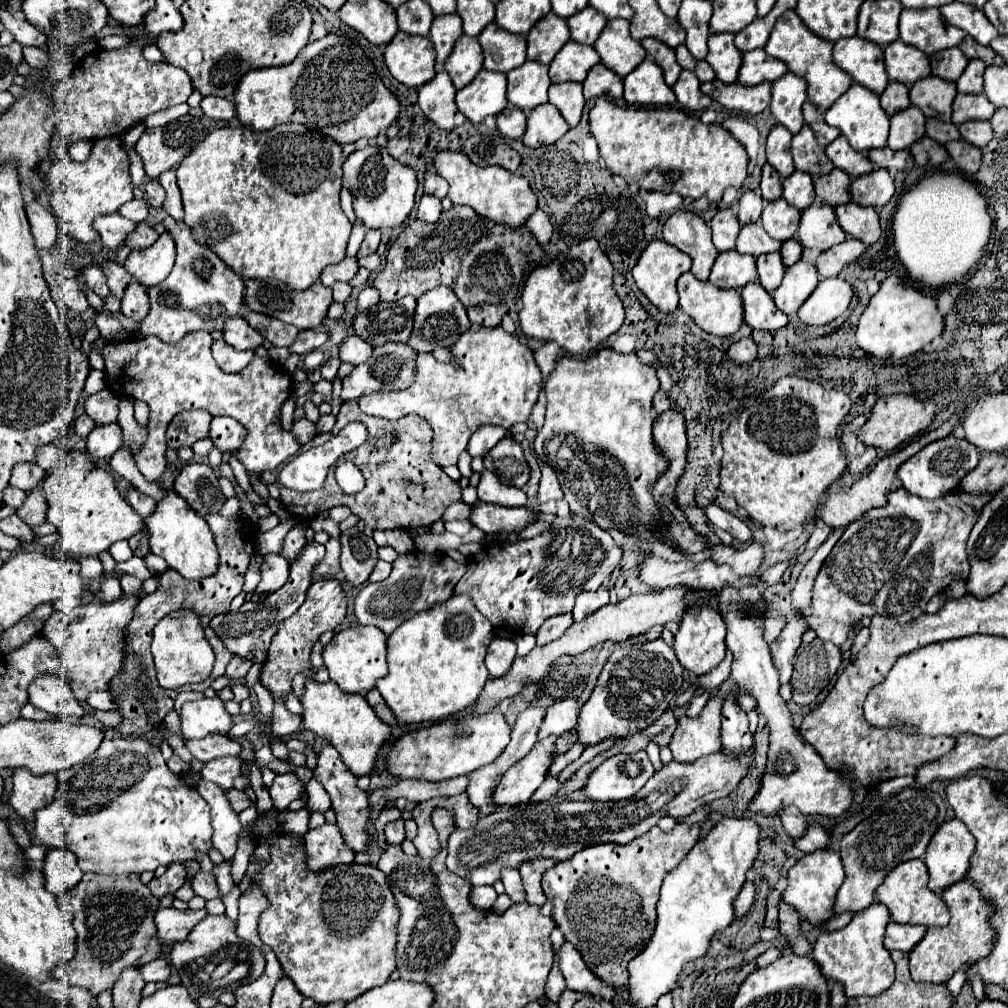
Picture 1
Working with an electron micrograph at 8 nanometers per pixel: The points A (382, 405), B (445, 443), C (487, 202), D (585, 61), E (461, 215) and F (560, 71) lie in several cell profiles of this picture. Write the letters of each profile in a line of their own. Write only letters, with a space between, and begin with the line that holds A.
A B
C
D F
E

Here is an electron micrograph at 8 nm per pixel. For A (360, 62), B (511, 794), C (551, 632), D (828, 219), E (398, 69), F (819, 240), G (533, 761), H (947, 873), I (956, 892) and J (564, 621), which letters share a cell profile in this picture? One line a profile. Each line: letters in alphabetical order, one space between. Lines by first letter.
A
B G
C J
D F
E
H
I

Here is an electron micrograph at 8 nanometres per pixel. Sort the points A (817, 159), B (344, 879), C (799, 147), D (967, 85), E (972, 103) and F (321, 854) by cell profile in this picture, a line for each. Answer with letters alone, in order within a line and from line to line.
A C
B
D
E
F

